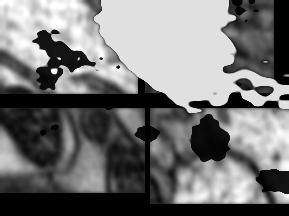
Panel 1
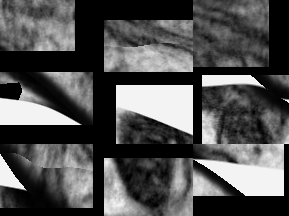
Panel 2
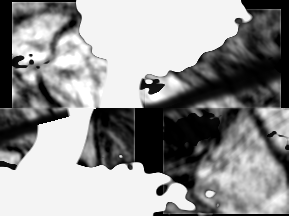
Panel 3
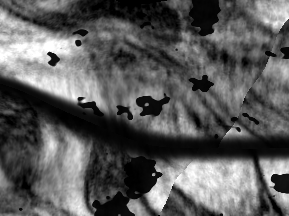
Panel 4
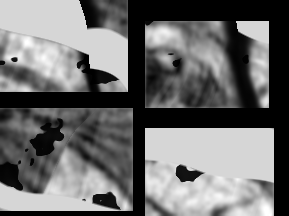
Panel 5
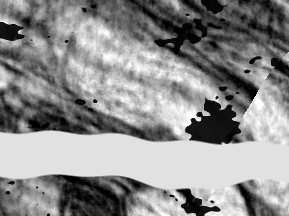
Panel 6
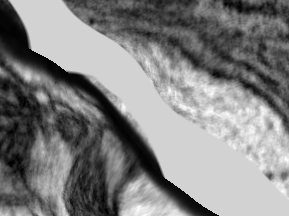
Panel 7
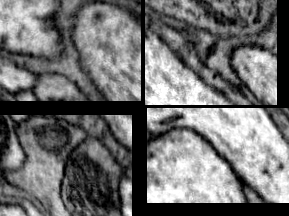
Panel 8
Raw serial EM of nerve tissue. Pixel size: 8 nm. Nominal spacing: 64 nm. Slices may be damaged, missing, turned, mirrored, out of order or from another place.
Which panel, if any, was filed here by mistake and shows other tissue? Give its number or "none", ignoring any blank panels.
none

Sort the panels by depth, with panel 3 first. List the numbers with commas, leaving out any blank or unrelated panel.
3, 6, 8, 7, 5, 4, 2, 1

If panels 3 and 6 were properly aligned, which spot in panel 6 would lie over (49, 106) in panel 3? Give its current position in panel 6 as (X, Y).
(66, 96)

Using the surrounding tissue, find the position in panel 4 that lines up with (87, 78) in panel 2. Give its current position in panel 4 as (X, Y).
(99, 53)

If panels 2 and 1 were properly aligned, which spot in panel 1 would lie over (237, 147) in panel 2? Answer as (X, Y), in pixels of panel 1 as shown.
(259, 151)

